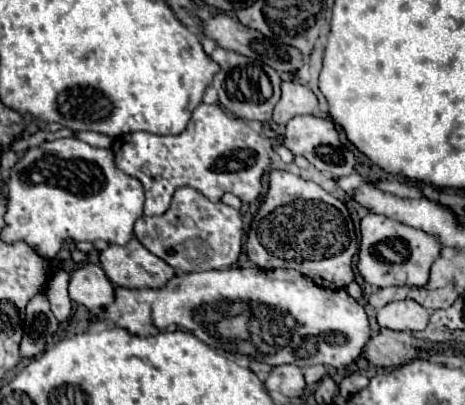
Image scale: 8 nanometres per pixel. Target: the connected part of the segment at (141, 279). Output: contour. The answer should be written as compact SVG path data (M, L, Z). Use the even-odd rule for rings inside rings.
M136 238L126 246L106 248L100 254L100 264L106 276L124 288L160 288L176 276L172 266L148 252Z

